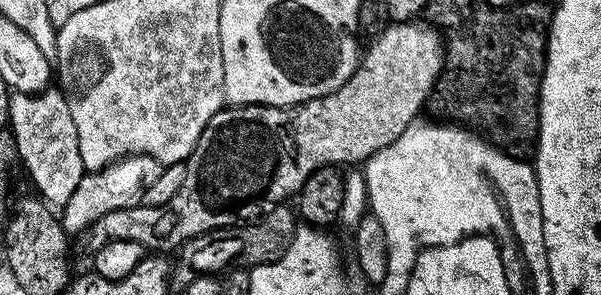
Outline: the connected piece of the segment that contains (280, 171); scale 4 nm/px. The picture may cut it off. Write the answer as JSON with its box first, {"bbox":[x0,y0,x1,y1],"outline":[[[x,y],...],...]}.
{"bbox":[86,22,445,254],"outline":[[[391,22],[383,33],[370,41],[369,46],[351,80],[337,91],[320,96],[317,100],[307,100],[286,108],[274,108],[272,104],[225,106],[213,114],[197,146],[185,161],[187,173],[185,182],[181,182],[181,190],[177,190],[177,194],[173,194],[173,198],[161,206],[142,203],[132,208],[109,210],[109,214],[97,218],[89,230],[86,237],[88,249],[105,246],[105,242],[110,240],[137,242],[143,249],[159,254],[170,253],[170,248],[182,249],[186,240],[218,228],[230,228],[240,222],[250,221],[256,215],[255,208],[262,209],[266,204],[274,206],[290,201],[290,196],[292,199],[301,186],[305,186],[309,174],[319,168],[359,166],[389,146],[405,129],[416,123],[418,116],[415,115],[422,110],[426,100],[432,99],[435,84],[443,72],[445,41],[439,29],[430,23]]]}

